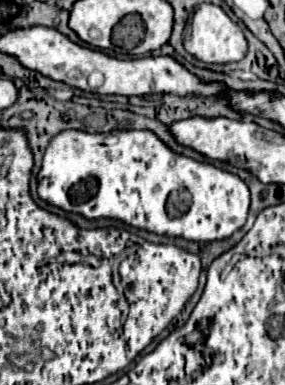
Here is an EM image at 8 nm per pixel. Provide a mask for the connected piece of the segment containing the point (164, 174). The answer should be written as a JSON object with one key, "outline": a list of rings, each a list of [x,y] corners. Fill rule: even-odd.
{"outline":[[[64,130],[48,144],[36,180],[40,200],[64,212],[80,214],[88,220],[120,220],[138,230],[148,230],[170,238],[184,238],[190,242],[214,242],[230,238],[246,224],[250,206],[248,186],[236,174],[174,154],[150,130],[114,130],[110,134]]]}

